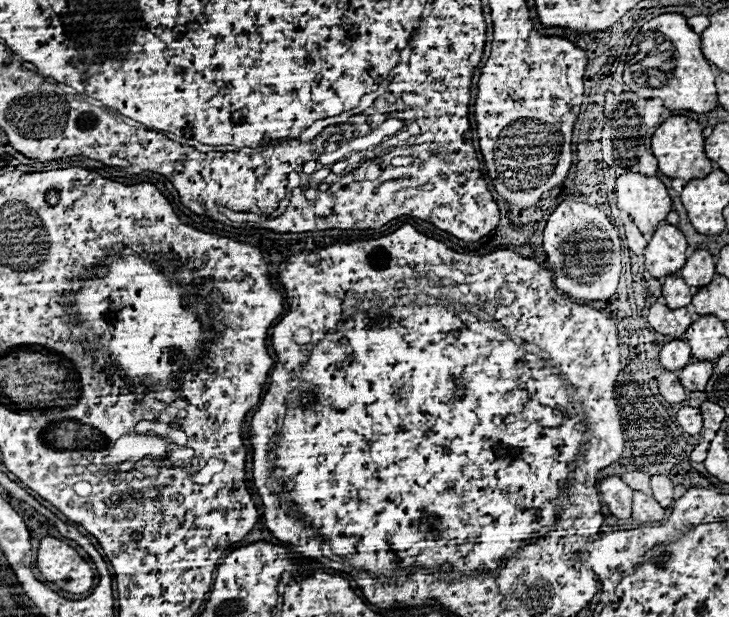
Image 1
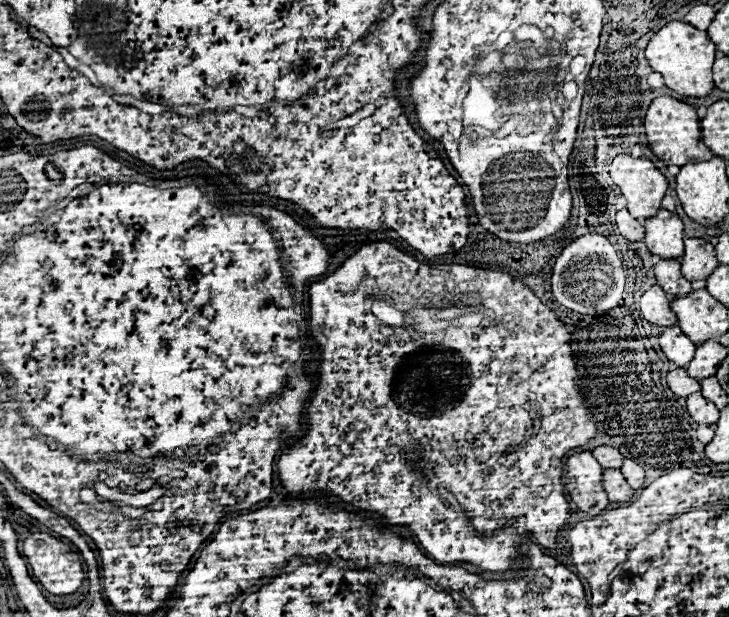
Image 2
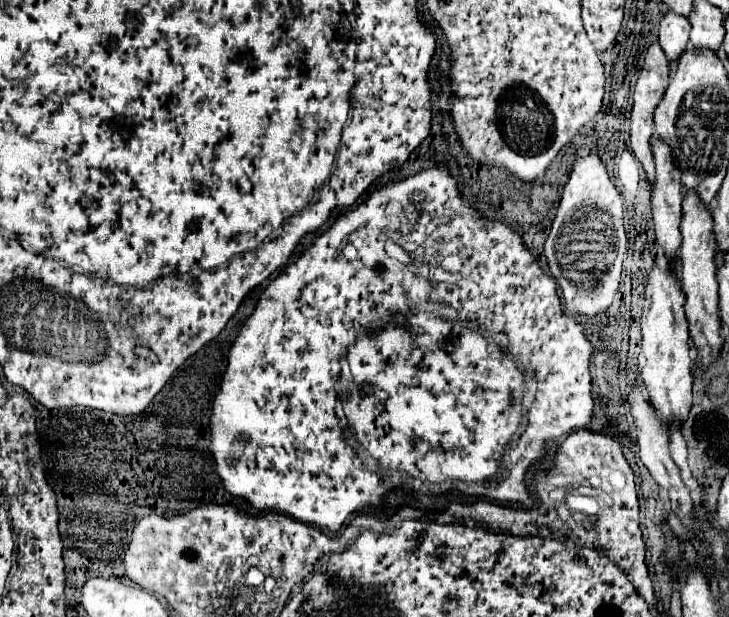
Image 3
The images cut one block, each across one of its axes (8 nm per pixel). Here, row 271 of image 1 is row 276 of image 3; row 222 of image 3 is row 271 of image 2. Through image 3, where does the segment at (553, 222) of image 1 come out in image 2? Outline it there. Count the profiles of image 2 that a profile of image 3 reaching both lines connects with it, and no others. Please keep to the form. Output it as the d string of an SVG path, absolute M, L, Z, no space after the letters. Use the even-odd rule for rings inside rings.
M588 232L576 238L574 242L570 242L560 252L560 256L556 258L554 270L552 270L550 284L552 284L554 298L562 306L566 306L568 310L580 312L580 314L594 314L596 310L616 308L622 302L626 276L624 276L622 260L614 244L598 232Z

